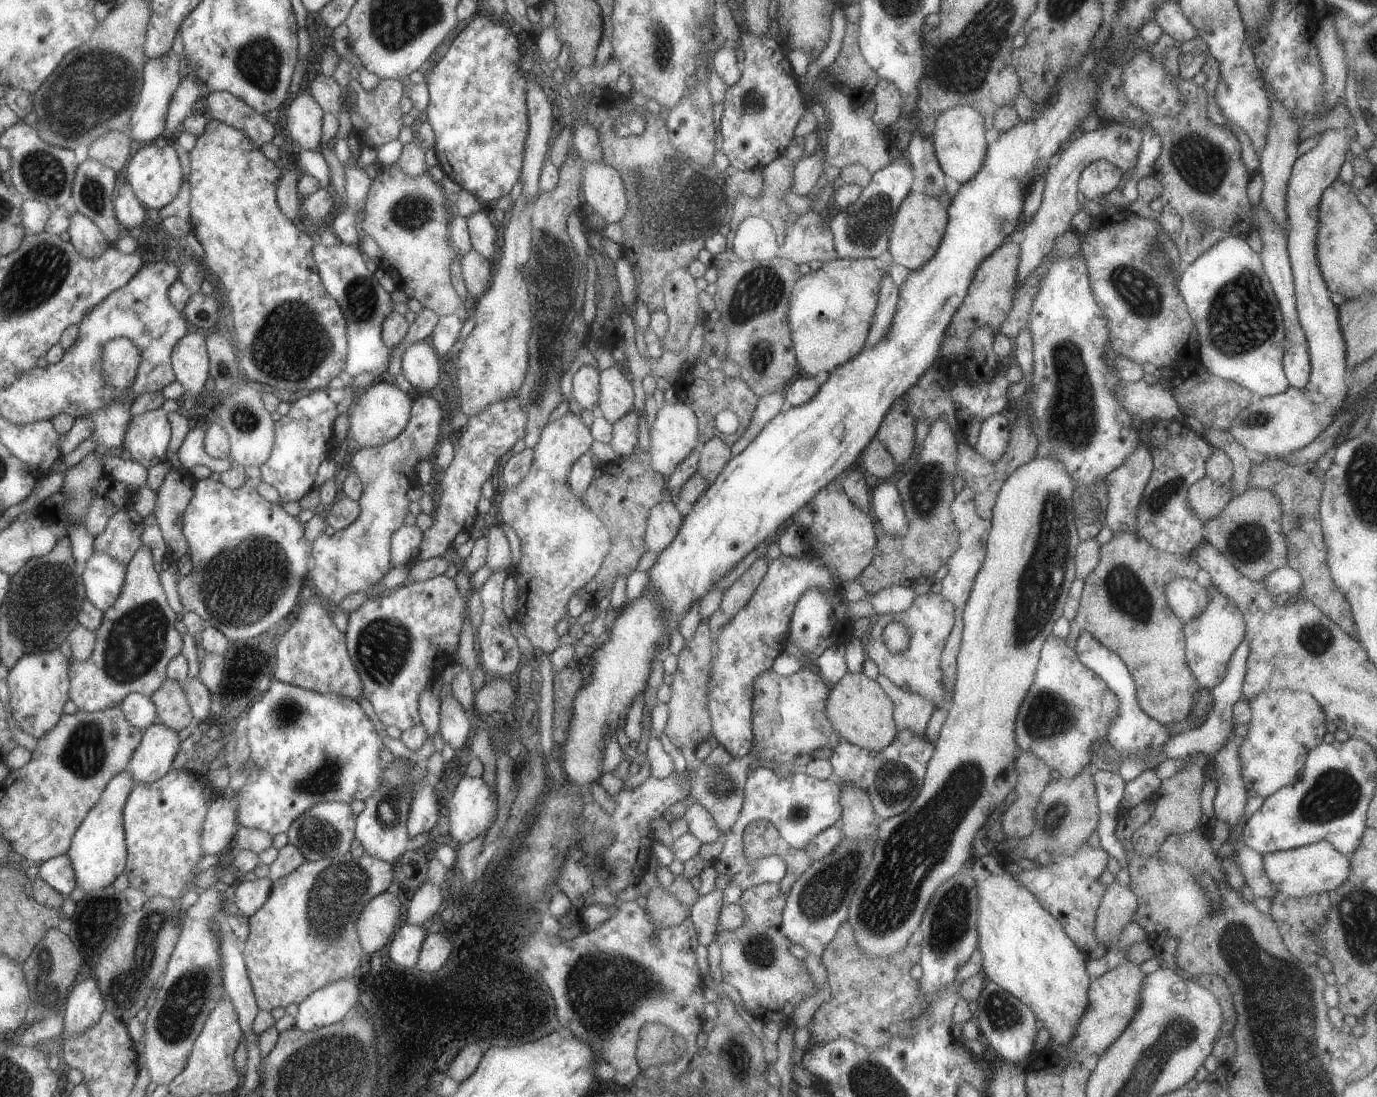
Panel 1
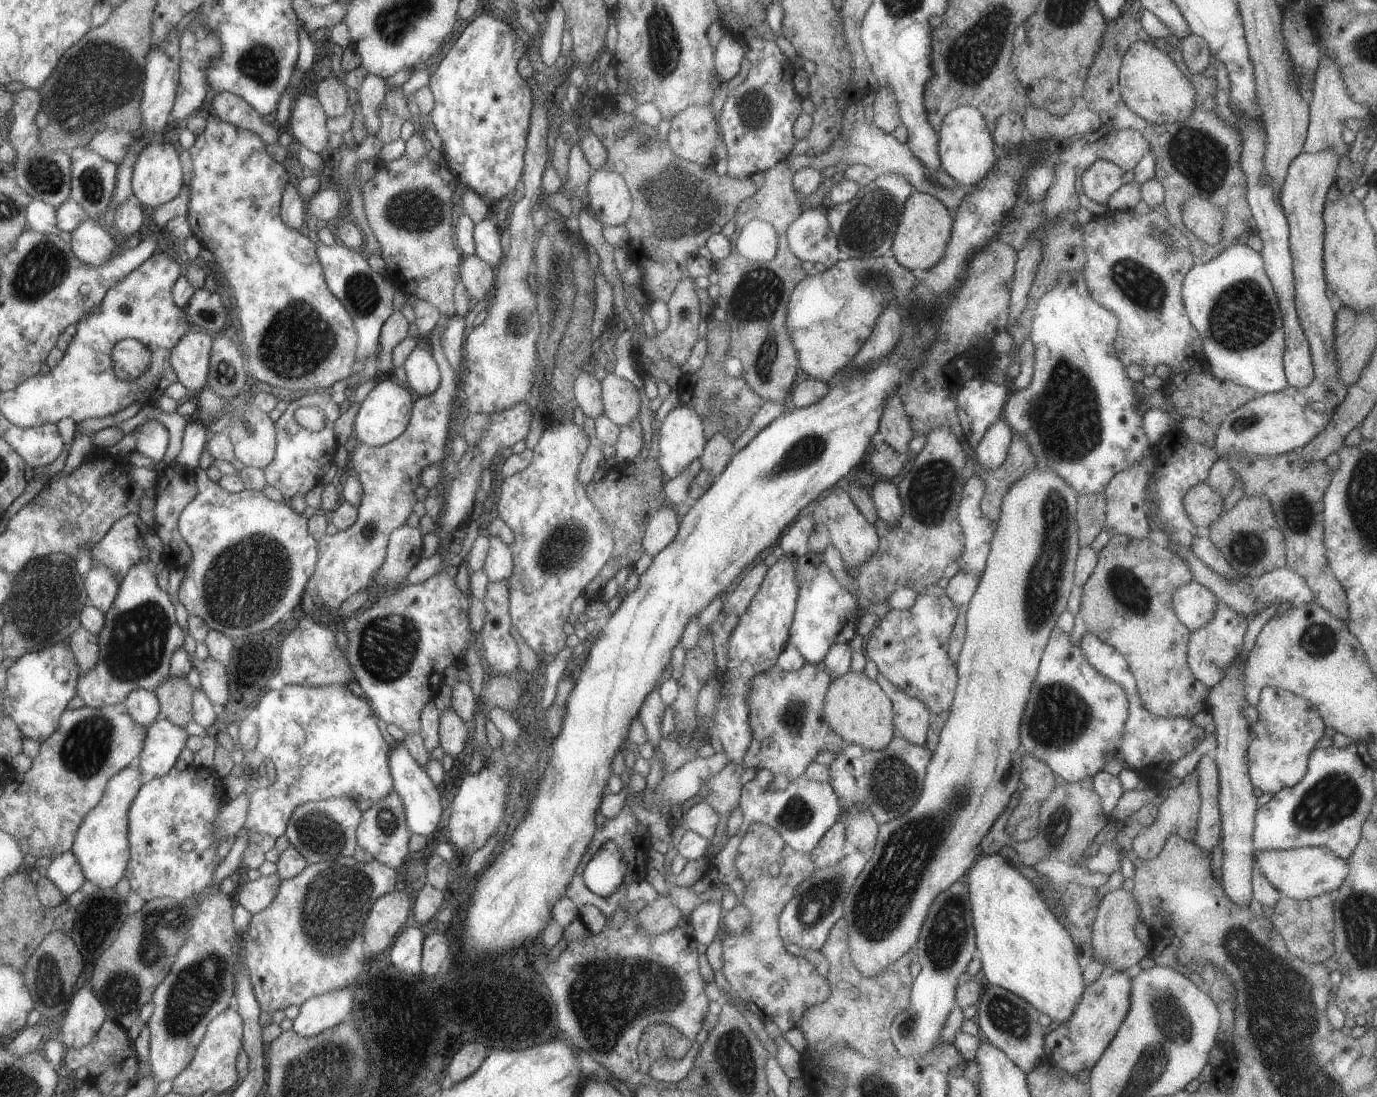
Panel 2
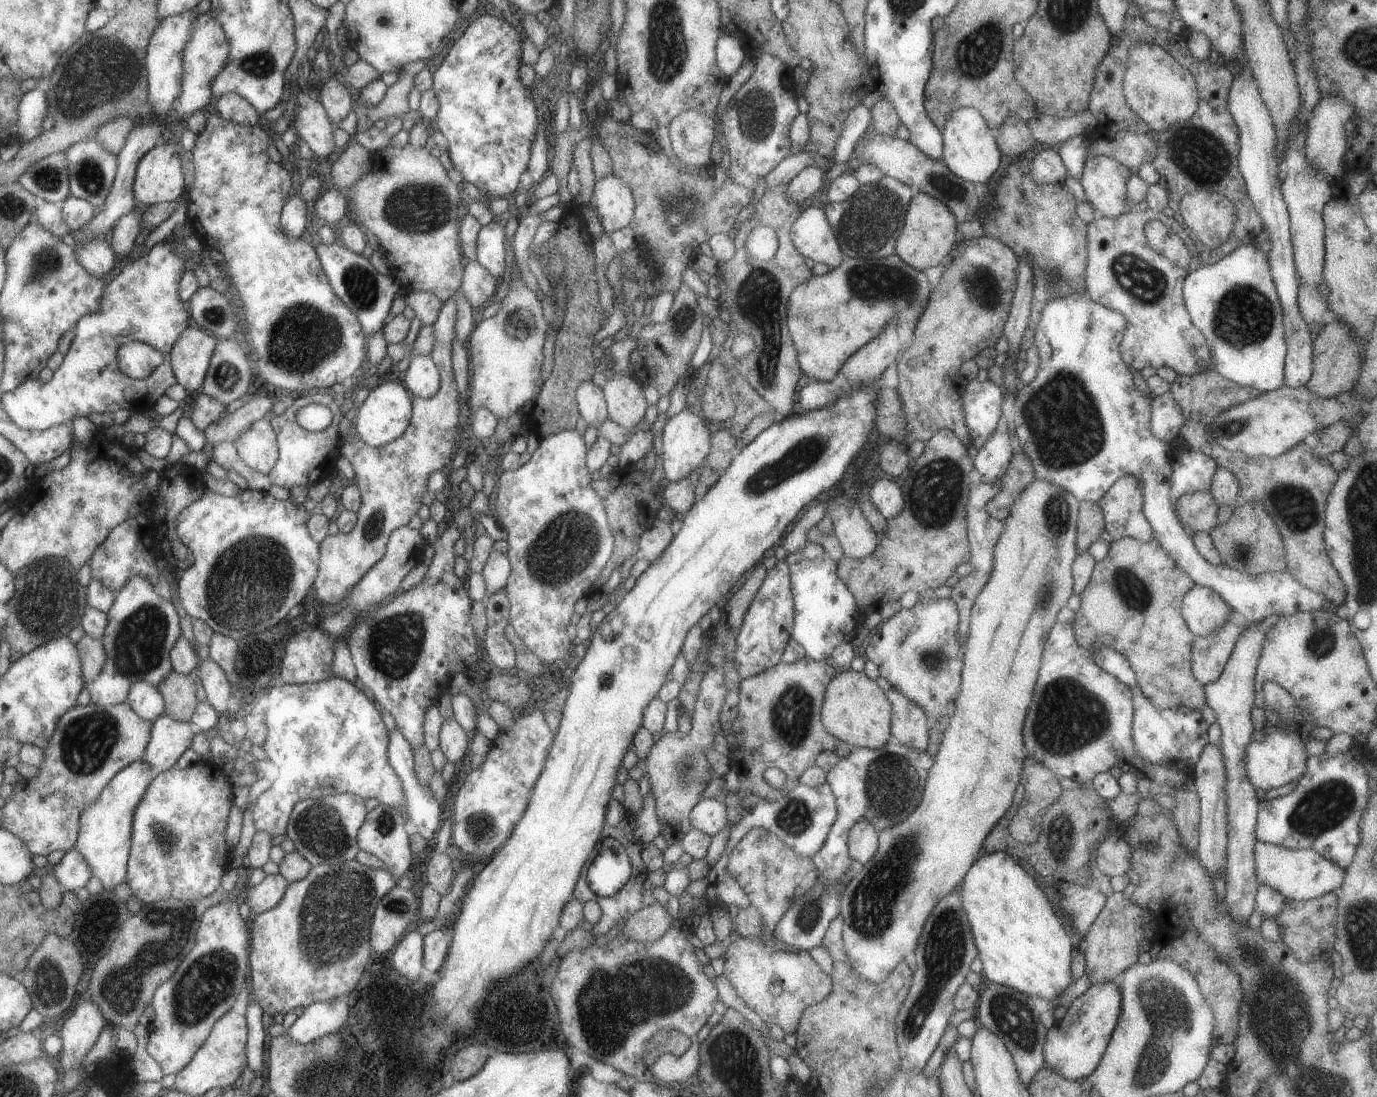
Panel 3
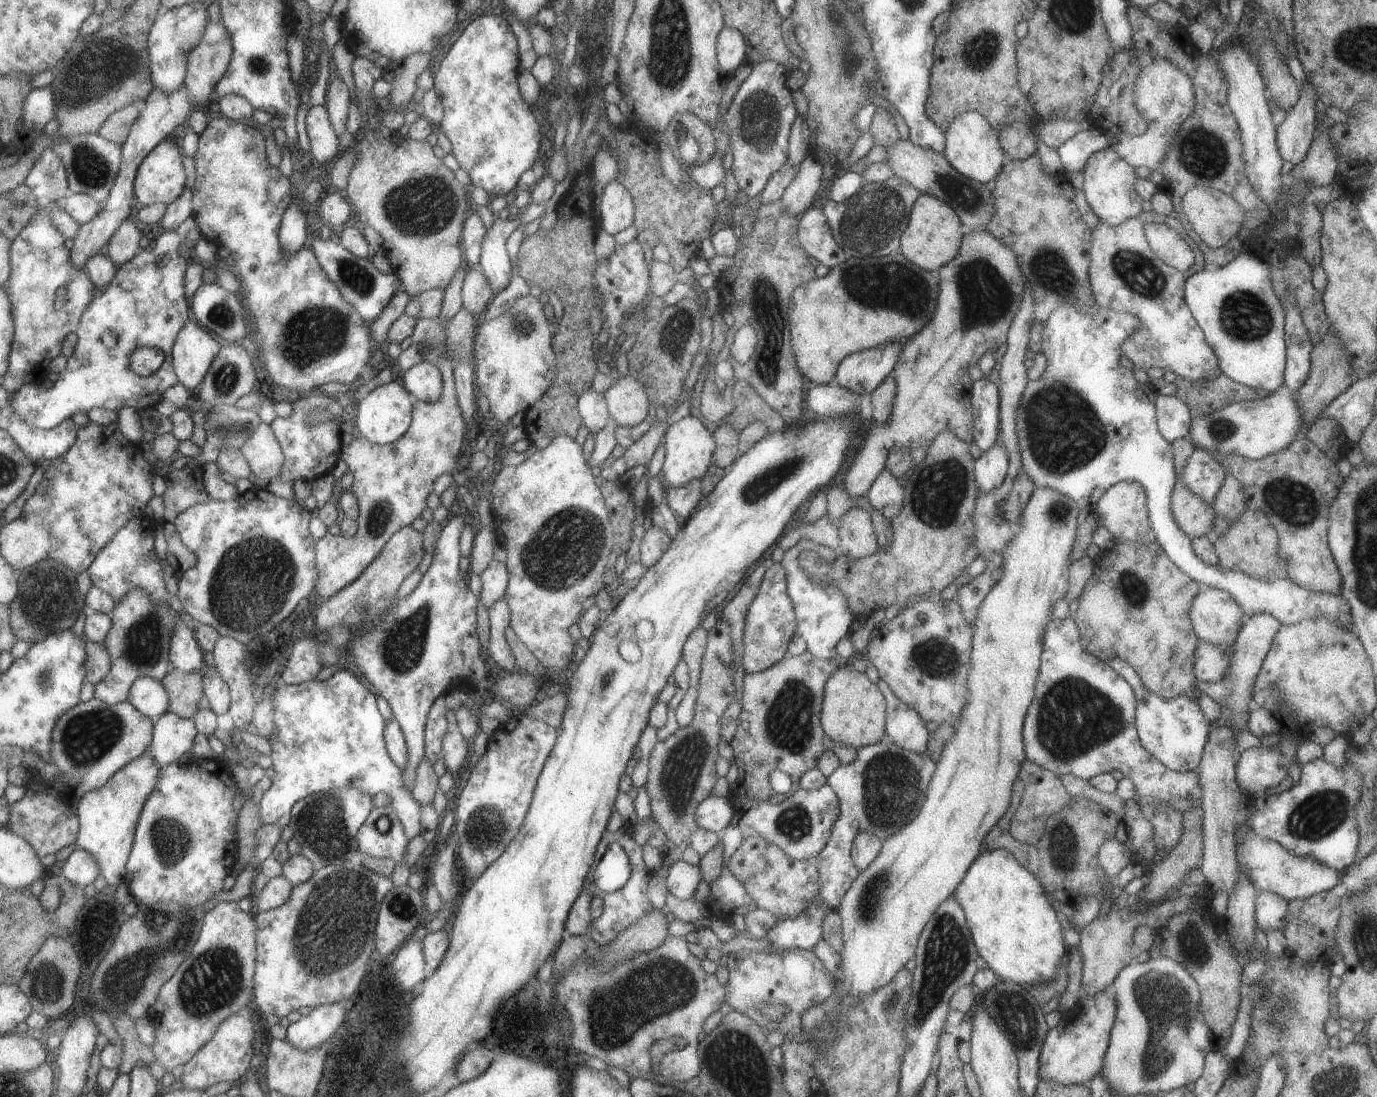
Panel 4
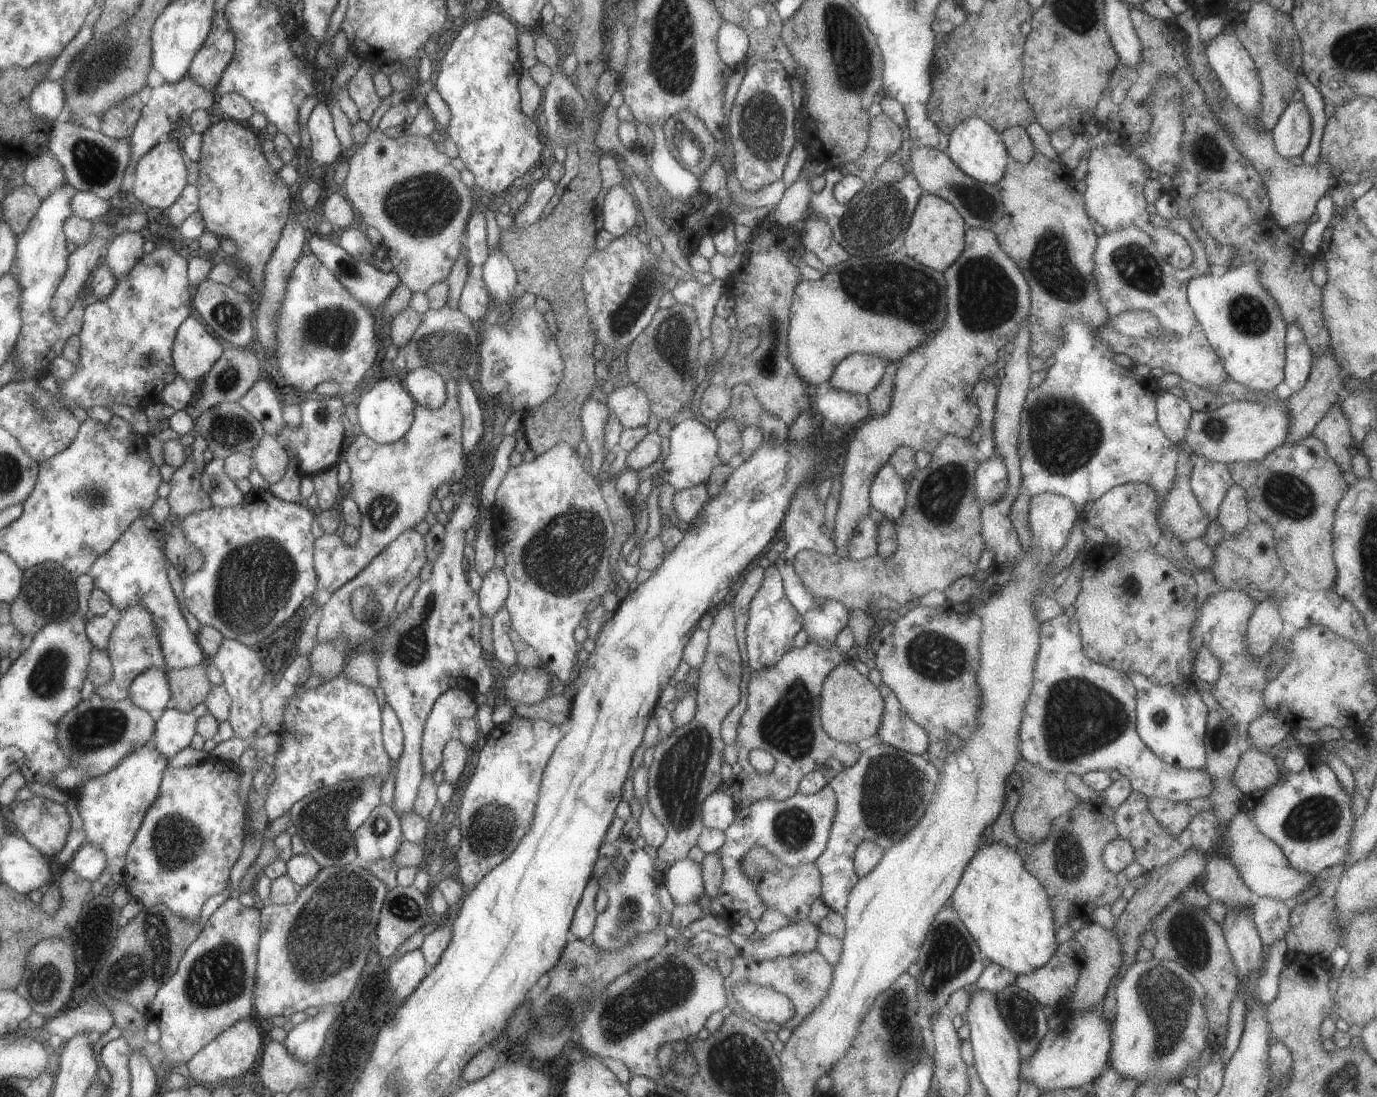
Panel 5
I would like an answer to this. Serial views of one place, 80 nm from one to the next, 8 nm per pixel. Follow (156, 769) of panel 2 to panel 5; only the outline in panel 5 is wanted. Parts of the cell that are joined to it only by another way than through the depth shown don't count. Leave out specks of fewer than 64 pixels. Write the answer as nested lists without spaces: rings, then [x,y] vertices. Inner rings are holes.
[[[201,706],[193,707],[189,712],[165,709],[154,721],[155,745],[157,752],[166,760],[176,752],[190,746],[192,736],[196,733],[196,722],[206,713]]]

